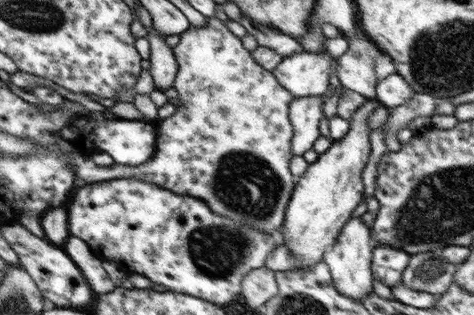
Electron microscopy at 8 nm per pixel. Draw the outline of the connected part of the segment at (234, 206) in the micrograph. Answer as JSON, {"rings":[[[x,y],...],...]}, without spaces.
{"rings":[[[215,16],[208,17],[204,26],[190,26],[180,34],[179,43],[172,49],[178,62],[173,87],[178,92],[177,100],[181,104],[177,106],[177,112],[173,116],[155,123],[159,136],[157,152],[139,166],[117,163],[98,166],[89,157],[70,154],[68,163],[76,172],[76,178],[85,179],[89,184],[132,176],[181,196],[199,198],[205,201],[205,205],[215,215],[234,220],[237,224],[246,224],[268,234],[280,229],[296,183],[296,178],[290,171],[294,154],[291,149],[293,126],[289,119],[289,106],[293,97],[289,90],[277,83],[271,71],[257,64],[252,52],[243,47],[241,39]]]}

